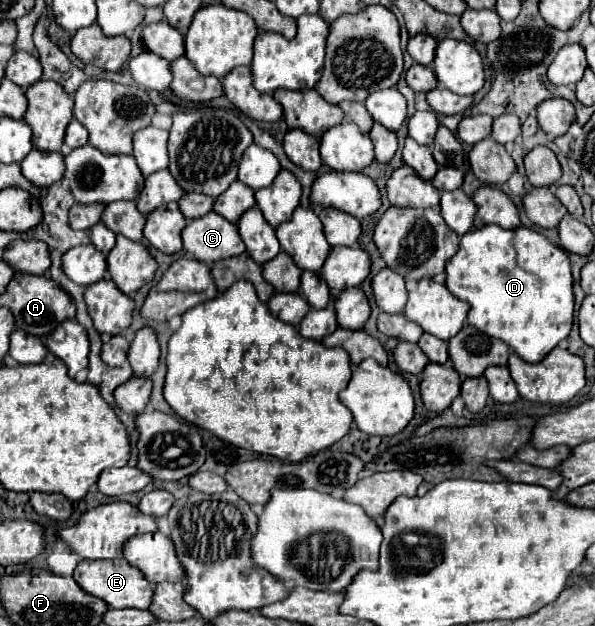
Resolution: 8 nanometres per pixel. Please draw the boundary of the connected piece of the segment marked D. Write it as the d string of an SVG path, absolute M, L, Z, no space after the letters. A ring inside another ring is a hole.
M485 225L469 231L445 271L449 291L471 305L467 321L491 337L501 337L525 361L541 361L571 331L575 297L569 255L533 229L505 231Z

